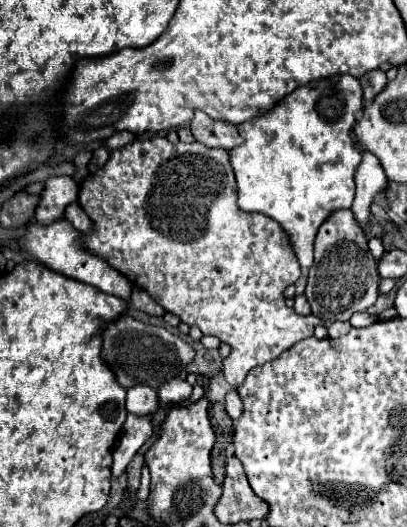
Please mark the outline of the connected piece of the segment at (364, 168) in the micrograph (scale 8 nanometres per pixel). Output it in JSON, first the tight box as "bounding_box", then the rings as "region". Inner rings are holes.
{"bounding_box":[351,153,387,231],"region":[[[363,153],[363,161],[355,173],[355,183],[357,183],[357,193],[355,193],[355,201],[351,205],[351,213],[357,221],[357,225],[363,231],[367,231],[371,227],[369,205],[371,205],[373,197],[387,185],[385,173],[383,173],[377,157],[373,157],[371,153]]]}

